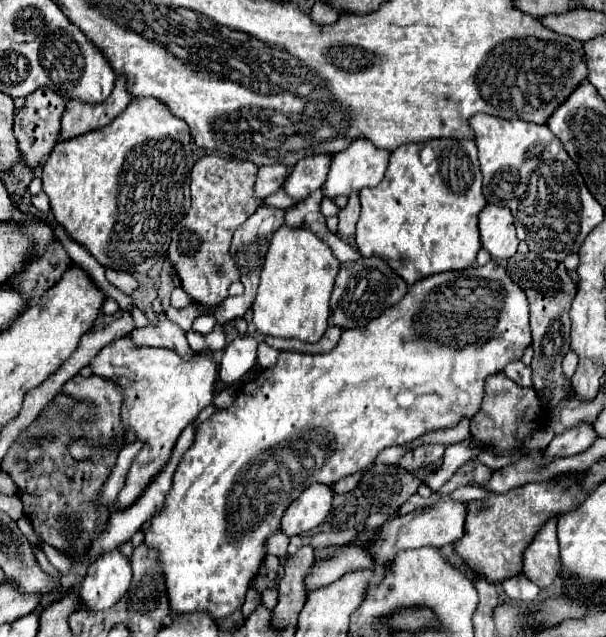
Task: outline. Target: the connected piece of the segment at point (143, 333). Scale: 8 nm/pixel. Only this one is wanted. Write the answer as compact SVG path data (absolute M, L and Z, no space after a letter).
M154 299L154 311L158 315L158 323L152 327L144 327L144 329L134 329L130 339L136 345L144 345L144 347L166 347L172 351L178 351L178 355L182 355L182 359L190 359L190 355L194 355L194 351L190 349L188 341L186 341L186 333L172 323L166 317L166 311L160 303L160 299Z

